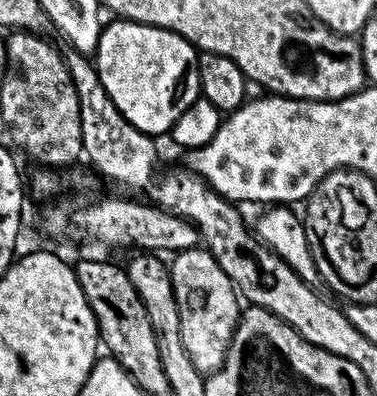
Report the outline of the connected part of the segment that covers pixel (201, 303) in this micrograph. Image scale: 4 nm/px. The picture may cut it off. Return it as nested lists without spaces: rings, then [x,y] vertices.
[[[207,248],[184,249],[170,261],[174,299],[178,307],[181,347],[189,357],[191,365],[201,375],[216,373],[223,367],[236,324],[240,322],[242,301],[235,285],[218,267],[214,255]]]

